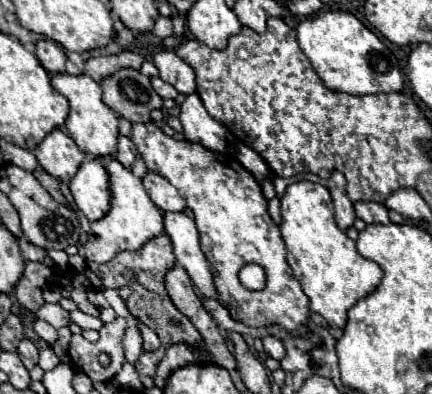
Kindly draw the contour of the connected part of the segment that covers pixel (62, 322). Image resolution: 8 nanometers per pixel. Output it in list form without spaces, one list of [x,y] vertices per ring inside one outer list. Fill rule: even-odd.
[[[44,304],[44,306],[36,312],[36,318],[46,320],[46,322],[52,324],[54,328],[70,326],[70,312],[64,310],[60,304]]]

